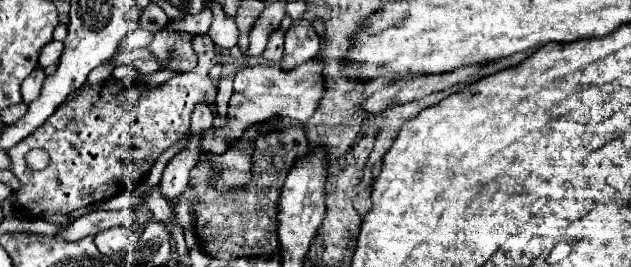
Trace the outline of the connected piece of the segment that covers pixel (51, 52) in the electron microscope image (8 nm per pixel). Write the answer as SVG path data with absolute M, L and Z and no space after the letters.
M50 42L50 44L46 44L46 48L42 48L42 52L40 52L40 66L42 68L48 68L48 66L56 66L58 62L60 62L60 58L62 58L62 50L64 50L64 44L62 42Z

